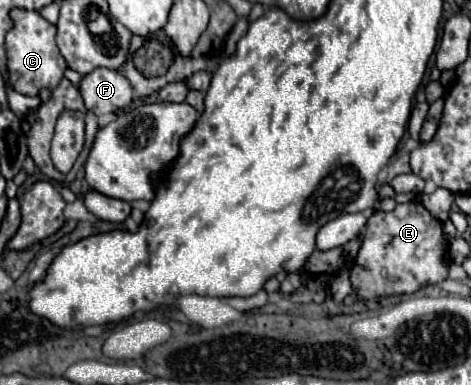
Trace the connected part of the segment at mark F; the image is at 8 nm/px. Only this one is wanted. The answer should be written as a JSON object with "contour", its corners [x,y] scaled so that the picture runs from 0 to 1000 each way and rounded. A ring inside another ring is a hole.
{"contour":[[[200,177],[200,187],[174,197],[170,244],[178,270],[200,296],[229,296],[263,281],[280,265],[280,218],[255,182]]]}

